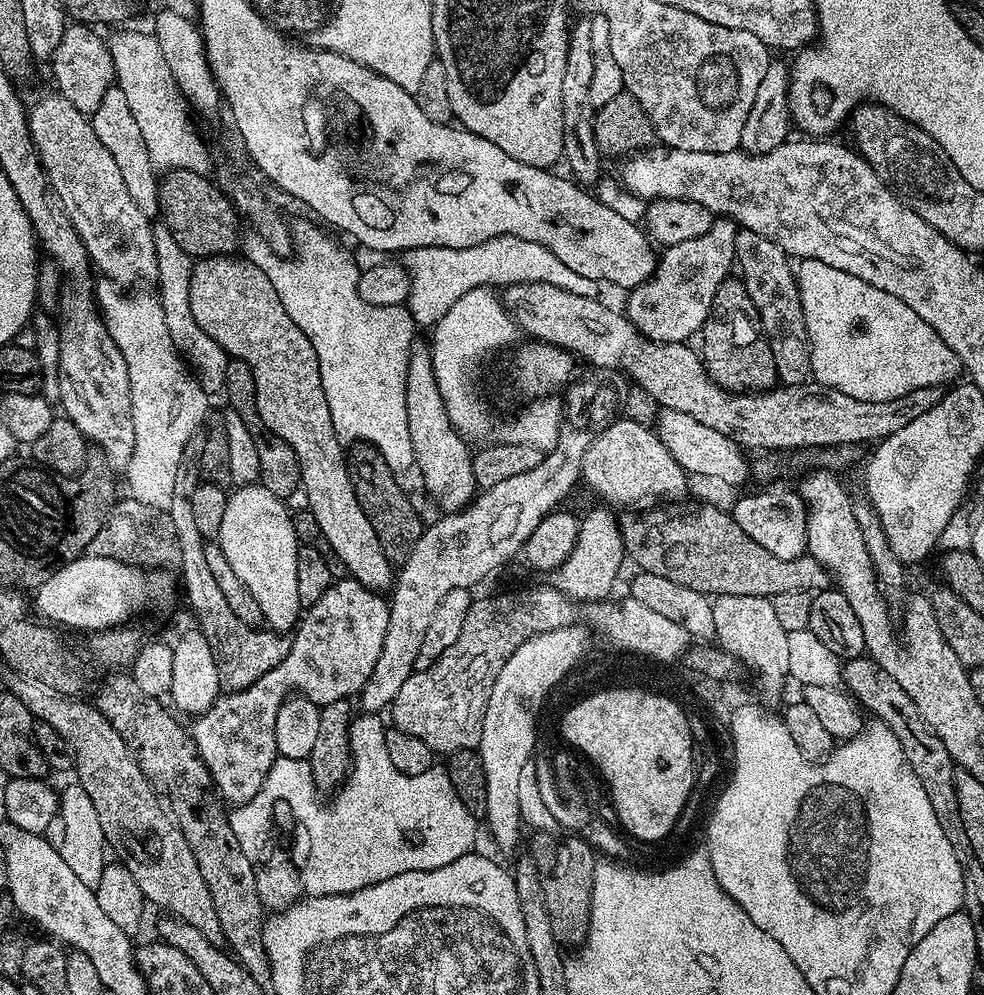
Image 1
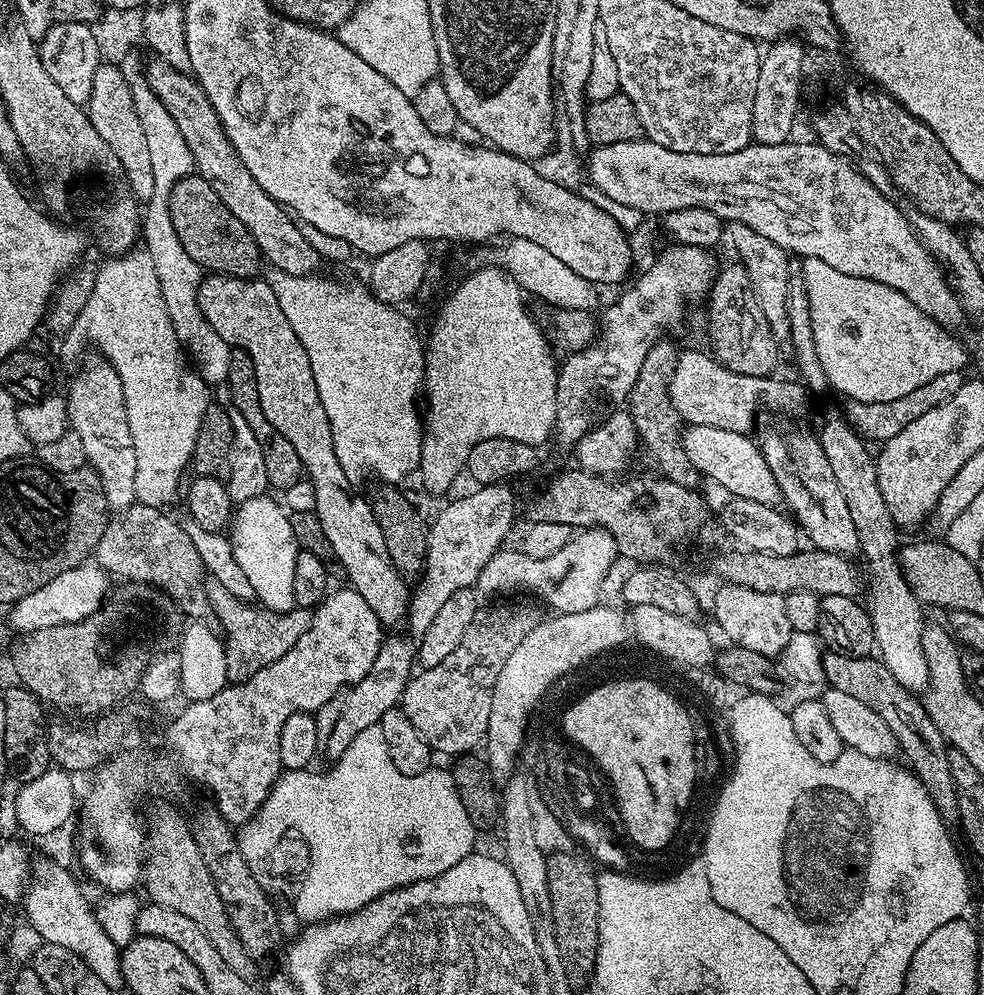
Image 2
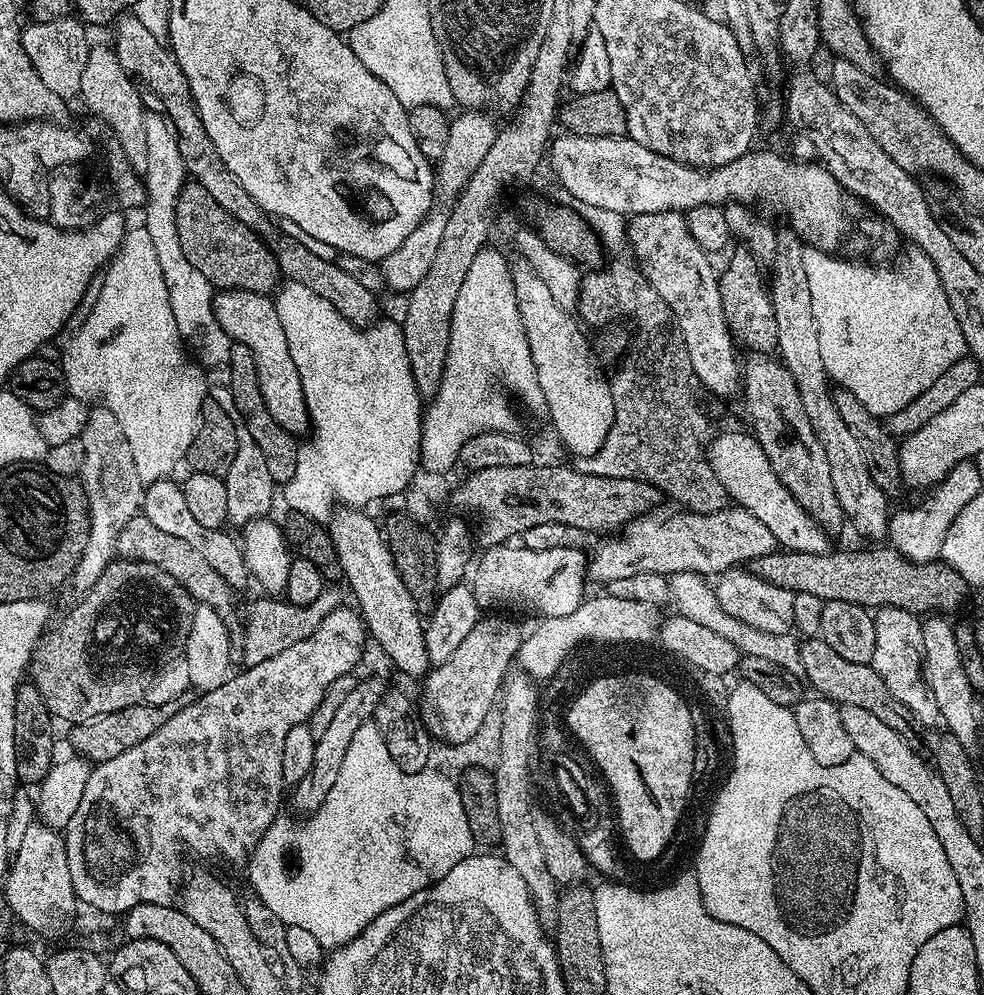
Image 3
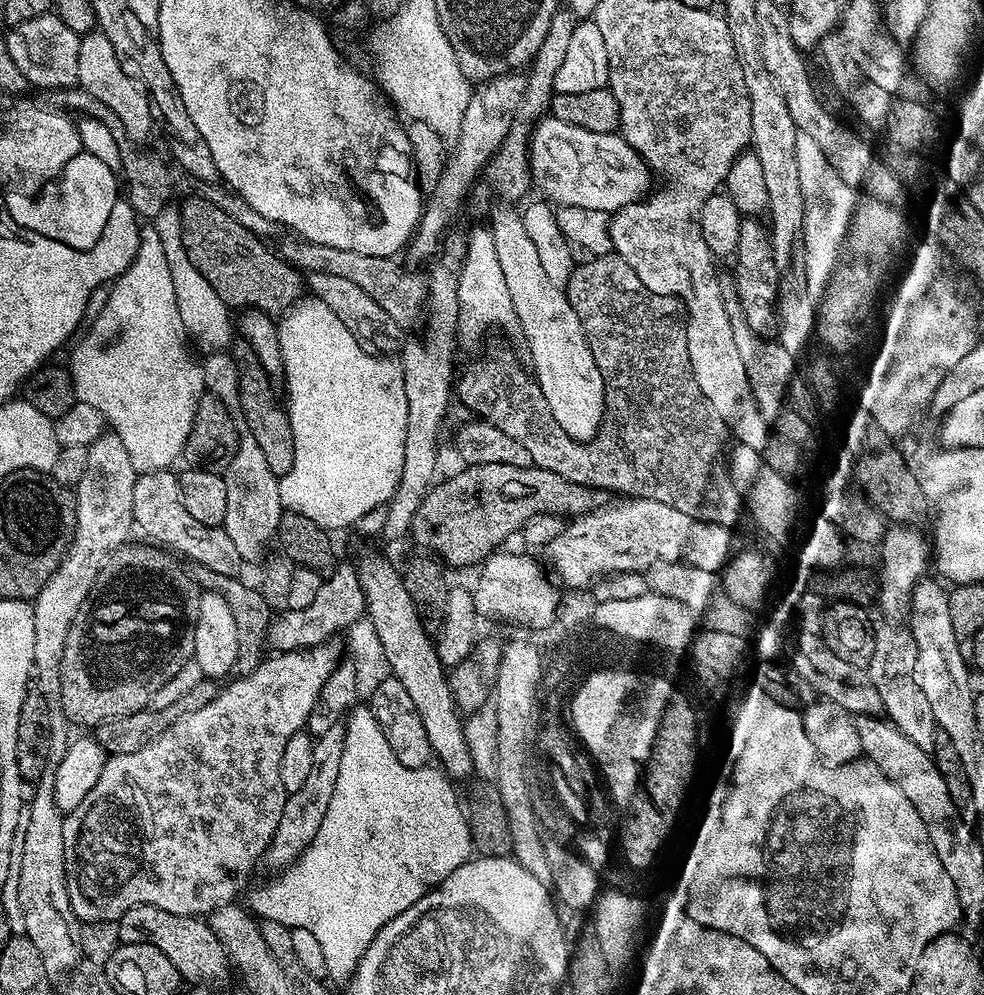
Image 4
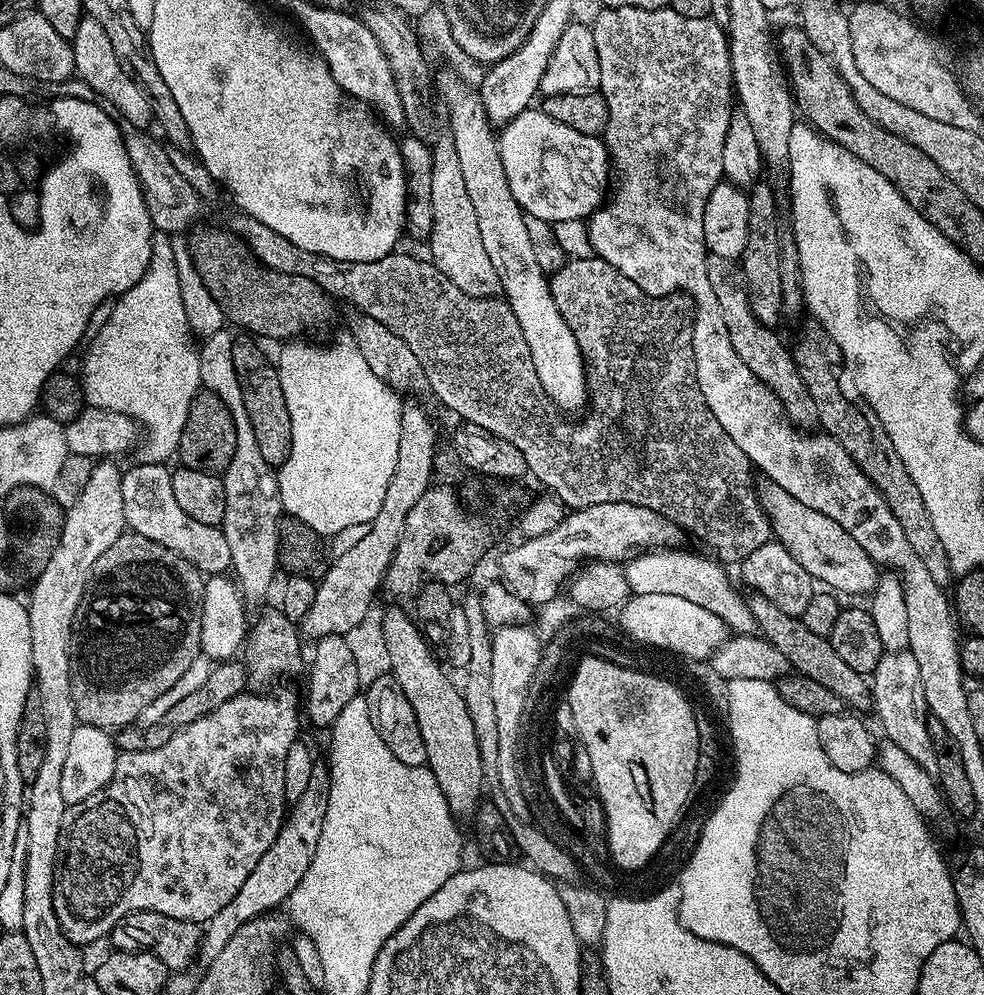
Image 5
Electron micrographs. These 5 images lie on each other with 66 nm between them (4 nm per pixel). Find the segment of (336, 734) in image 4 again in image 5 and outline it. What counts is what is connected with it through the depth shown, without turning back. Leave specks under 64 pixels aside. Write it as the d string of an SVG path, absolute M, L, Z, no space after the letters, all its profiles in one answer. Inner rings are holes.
M313 763L310 782L302 793L302 798L291 801L290 813L280 828L278 838L270 848L262 854L258 865L250 872L242 884L242 889L203 927L200 940L199 957L203 963L213 961L219 951L230 942L238 926L245 924L254 917L273 911L278 904L283 905L294 887L302 880L313 861L314 851L317 850L318 839L325 824L328 809L328 782L330 768L327 763Z

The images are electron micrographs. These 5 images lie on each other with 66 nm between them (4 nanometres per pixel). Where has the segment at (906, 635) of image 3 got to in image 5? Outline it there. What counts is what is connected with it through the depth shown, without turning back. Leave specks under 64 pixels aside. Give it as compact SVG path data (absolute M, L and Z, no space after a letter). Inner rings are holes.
M907 650L891 652L885 651L881 656L878 666L870 673L870 691L872 693L872 708L884 727L887 741L894 746L906 750L918 766L928 772L935 773L936 759L934 746L930 742L928 722L930 713L924 691L920 685L918 662L914 662L914 654Z

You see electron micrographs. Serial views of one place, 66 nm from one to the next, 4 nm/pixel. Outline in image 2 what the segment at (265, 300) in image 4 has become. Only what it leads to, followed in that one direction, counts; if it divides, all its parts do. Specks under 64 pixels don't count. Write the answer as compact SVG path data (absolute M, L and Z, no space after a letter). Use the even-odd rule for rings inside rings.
M190 175L179 180L170 190L168 199L170 218L174 222L174 234L190 258L194 258L197 269L208 274L237 276L243 280L255 277L262 265L262 257L250 230L226 210L222 198L214 194L210 182L198 175Z

